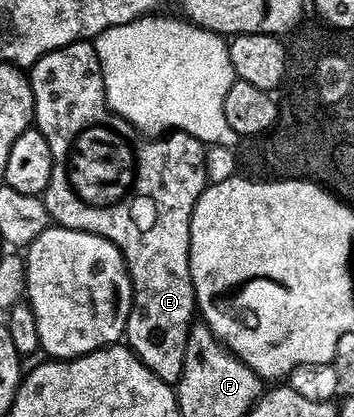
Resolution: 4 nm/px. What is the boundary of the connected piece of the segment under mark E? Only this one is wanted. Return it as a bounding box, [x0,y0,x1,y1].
[28,41,208,383]

